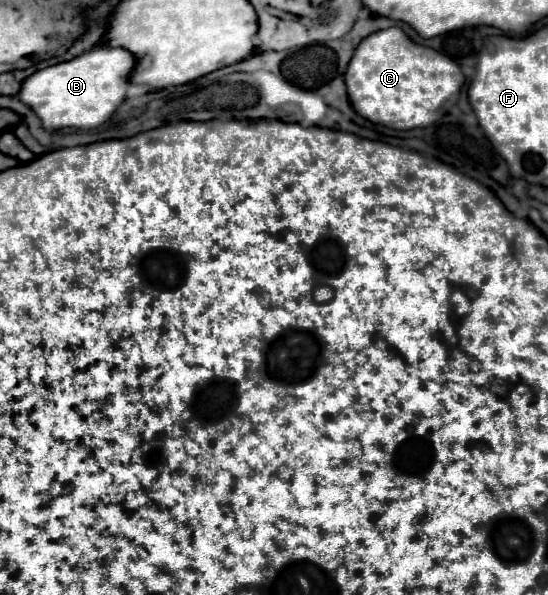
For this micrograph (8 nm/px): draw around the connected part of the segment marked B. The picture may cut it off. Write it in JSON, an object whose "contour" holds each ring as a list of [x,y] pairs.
{"contour":[[[99,45],[71,61],[33,73],[25,79],[25,87],[21,87],[17,97],[39,115],[45,129],[95,129],[109,121],[117,107],[127,99],[127,89],[131,85],[129,75],[135,69],[135,63],[137,57],[131,51],[123,47]]]}

